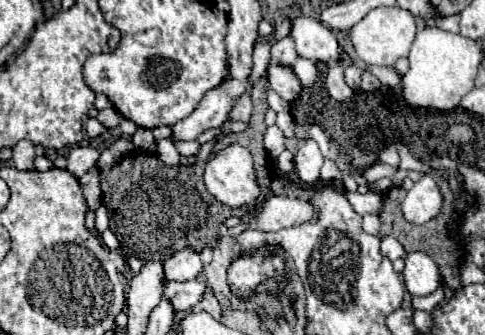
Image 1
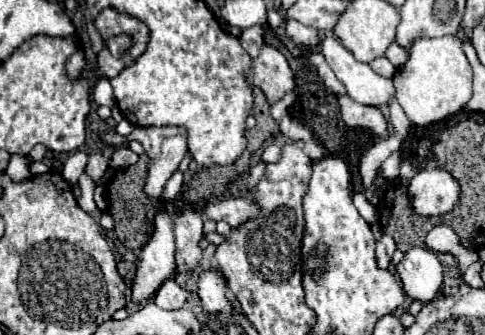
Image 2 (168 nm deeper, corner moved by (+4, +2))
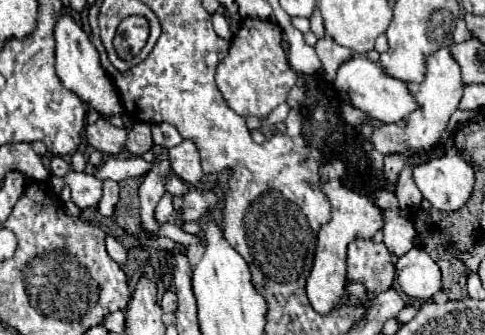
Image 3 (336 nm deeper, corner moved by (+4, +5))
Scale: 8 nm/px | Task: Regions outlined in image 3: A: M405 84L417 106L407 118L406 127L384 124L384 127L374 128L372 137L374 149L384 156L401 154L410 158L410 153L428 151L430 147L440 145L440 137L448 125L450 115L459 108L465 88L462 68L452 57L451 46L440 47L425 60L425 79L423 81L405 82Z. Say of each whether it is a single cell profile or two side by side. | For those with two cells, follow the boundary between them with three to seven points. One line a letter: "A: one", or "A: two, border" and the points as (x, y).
A: one

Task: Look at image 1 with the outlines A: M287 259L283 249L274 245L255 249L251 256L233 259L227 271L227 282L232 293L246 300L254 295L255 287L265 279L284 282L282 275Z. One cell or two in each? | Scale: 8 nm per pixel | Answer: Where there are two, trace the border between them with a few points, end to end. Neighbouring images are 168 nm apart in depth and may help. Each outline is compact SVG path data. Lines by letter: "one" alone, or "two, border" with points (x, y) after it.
A: one

